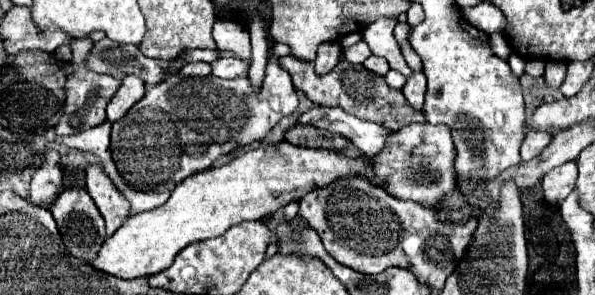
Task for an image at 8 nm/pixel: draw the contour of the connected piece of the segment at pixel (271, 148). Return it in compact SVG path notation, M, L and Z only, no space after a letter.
M287 141L247 151L225 165L189 175L175 187L165 205L129 217L109 239L105 239L99 257L91 261L91 265L121 279L161 273L187 245L219 237L229 227L243 221L259 221L273 215L279 207L299 201L303 195L327 187L341 177L365 177L377 187L385 185L383 179L375 175L371 161L353 159L337 151L295 147Z

